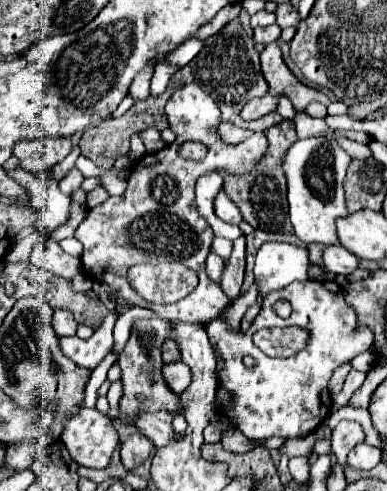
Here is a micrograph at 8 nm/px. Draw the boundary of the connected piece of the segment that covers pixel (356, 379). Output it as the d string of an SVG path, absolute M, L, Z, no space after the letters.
M350 371L348 373L348 377L346 377L346 381L344 381L344 387L342 387L342 391L336 395L336 399L334 399L334 403L338 405L338 407L342 407L344 403L348 403L348 399L352 397L352 393L364 383L364 379L366 379L366 375L360 371Z

